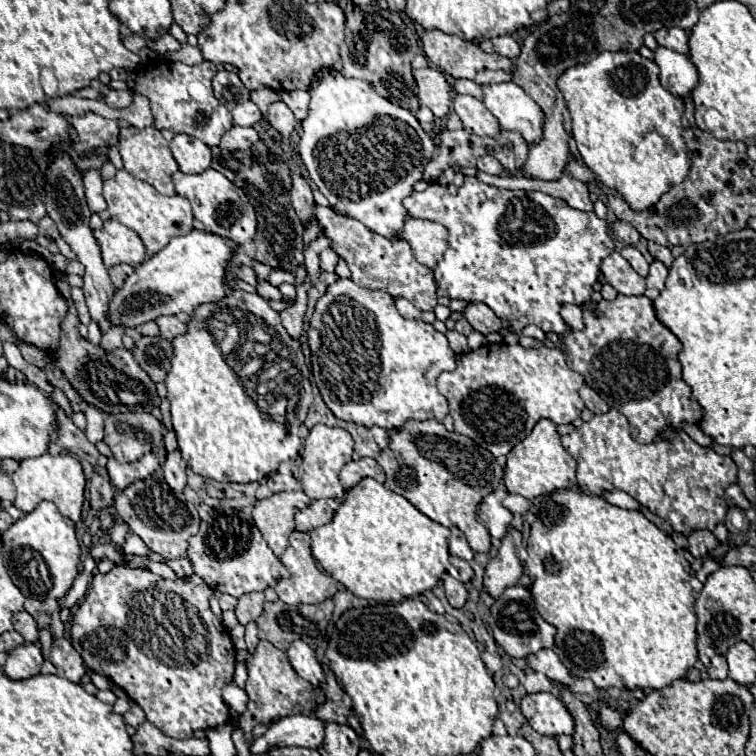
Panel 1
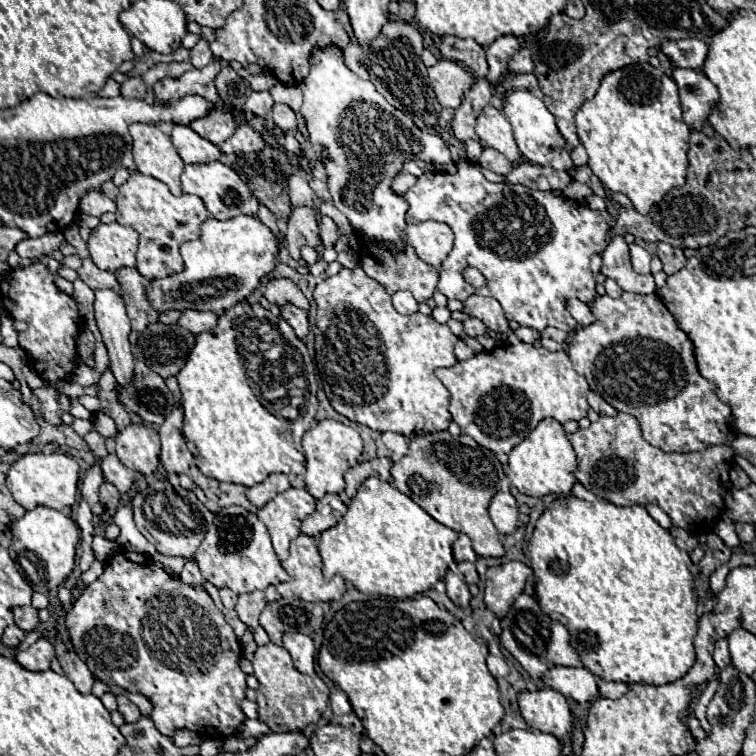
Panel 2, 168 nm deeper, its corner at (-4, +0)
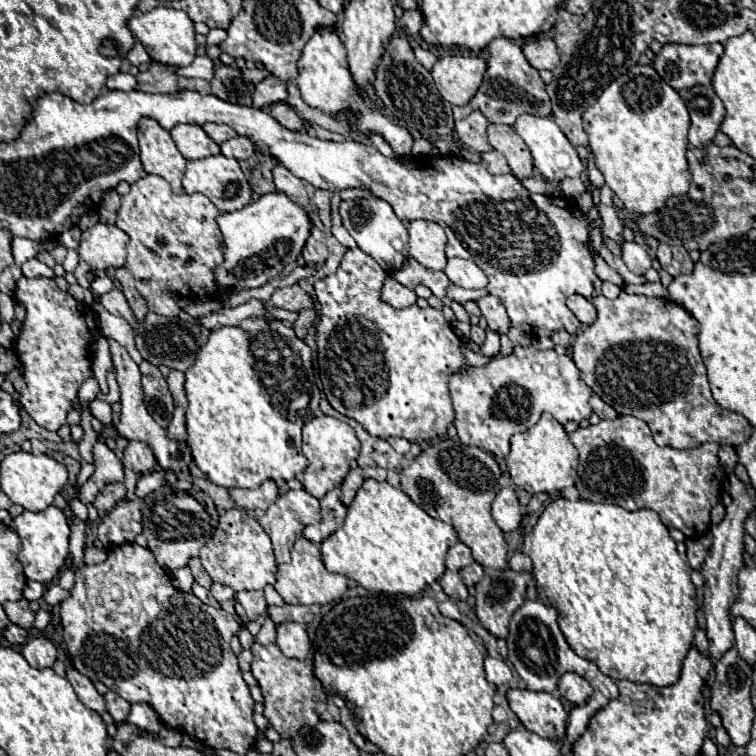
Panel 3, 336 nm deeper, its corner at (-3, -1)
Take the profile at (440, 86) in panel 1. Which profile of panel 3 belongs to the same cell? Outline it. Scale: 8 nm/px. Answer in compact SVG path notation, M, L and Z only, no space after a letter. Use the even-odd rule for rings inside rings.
M449 55L439 59L431 73L445 101L451 105L467 105L469 99L477 93L485 69L487 61L483 57Z

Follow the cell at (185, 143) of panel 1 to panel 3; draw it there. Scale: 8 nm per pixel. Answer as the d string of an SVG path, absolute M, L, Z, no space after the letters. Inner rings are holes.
M177 125L171 129L171 137L185 159L205 159L219 155L219 145L199 125Z

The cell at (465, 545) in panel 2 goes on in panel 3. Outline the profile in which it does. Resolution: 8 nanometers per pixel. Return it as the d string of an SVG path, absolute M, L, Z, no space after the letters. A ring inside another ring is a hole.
M457 541L453 547L449 547L449 551L447 551L447 567L449 569L459 571L471 563L473 563L473 555L471 555L471 549L467 545Z

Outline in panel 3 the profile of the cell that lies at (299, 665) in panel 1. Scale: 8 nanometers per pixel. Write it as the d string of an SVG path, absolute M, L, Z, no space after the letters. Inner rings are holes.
M281 623L277 627L277 639L279 639L279 649L283 651L285 657L293 659L305 659L309 655L309 637L303 625L299 623Z

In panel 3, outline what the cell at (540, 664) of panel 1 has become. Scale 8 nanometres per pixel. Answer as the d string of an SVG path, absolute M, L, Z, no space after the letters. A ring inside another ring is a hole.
M565 673L559 679L559 693L575 705L583 705L593 695L593 689L583 677L579 677L575 673Z

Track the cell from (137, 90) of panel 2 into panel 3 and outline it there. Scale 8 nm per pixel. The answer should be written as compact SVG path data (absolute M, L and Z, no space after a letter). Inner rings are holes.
M153 63L145 73L137 75L137 89L145 93L177 93L179 79L175 69Z

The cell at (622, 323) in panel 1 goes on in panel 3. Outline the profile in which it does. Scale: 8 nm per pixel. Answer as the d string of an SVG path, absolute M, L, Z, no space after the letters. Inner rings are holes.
M625 291L617 299L597 295L593 297L593 305L597 309L597 321L577 331L573 361L581 371L581 379L607 405L611 405L619 415L633 415L643 419L651 427L657 445L669 445L675 449L693 449L705 441L719 445L741 445L751 437L753 427L749 421L741 413L727 413L717 407L711 395L707 369L703 367L697 347L699 323L695 323L691 313L687 313L675 301L631 295Z

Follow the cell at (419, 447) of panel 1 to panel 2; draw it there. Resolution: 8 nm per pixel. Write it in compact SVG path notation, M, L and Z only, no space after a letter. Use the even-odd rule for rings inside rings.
M446 430L420 434L412 438L408 446L408 454L392 464L396 488L410 496L436 522L456 532L464 532L472 540L472 548L478 556L504 556L500 536L488 516L488 504L498 492L502 468L494 452L478 446L466 434L454 438Z

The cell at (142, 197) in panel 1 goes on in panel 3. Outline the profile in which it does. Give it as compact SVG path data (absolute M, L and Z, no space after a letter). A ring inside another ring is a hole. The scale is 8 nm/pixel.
M147 175L121 197L117 227L129 235L127 267L149 311L177 317L189 303L217 299L215 267L223 263L223 241L215 219L221 211L203 195L175 195L159 175Z

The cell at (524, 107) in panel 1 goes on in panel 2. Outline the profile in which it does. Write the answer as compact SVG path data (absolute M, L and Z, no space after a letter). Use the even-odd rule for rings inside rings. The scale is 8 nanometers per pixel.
M508 90L506 96L502 98L502 112L510 120L512 130L514 130L514 140L522 152L524 158L528 158L534 164L540 166L552 166L556 170L572 170L572 160L564 148L564 138L560 136L554 116L548 112L544 102L534 96L528 90Z

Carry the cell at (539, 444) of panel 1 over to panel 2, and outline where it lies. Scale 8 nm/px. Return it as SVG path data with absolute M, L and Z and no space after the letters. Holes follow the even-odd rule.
M544 418L528 438L524 438L518 446L512 448L508 454L510 460L510 474L508 480L516 486L522 494L528 496L546 496L546 494L568 494L576 484L576 452L566 438L566 432L560 422L554 418Z

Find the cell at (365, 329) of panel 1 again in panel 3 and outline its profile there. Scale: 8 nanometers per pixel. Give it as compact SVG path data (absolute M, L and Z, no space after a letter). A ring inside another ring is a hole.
M355 247L345 253L333 275L315 283L315 295L321 303L319 323L315 329L323 393L335 411L361 423L373 437L403 437L413 443L431 441L445 435L447 427L455 419L447 383L453 373L467 371L469 363L461 353L461 339L455 335L439 309L421 309L417 305L395 309L383 303L379 297L383 279L385 271L379 263Z

